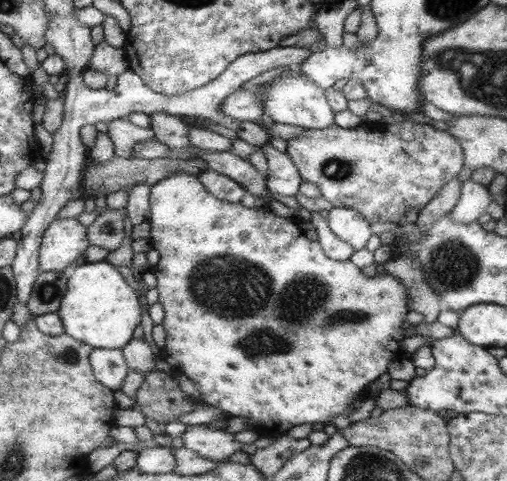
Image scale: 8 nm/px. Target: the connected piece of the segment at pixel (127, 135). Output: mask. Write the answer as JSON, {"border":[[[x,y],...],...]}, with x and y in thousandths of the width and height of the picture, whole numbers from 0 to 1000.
{"border":[[[252,245],[213,252],[213,287],[223,299],[223,320],[233,328],[256,328],[256,306],[272,293],[304,289],[300,268],[264,262]]]}

